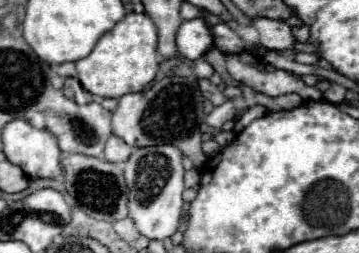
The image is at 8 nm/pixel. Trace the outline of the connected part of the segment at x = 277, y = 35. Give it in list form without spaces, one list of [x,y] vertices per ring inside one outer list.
[[[256,17],[256,19],[252,19],[252,25],[260,33],[260,45],[266,49],[274,49],[274,51],[292,49],[294,41],[296,41],[292,35],[292,29],[284,21]]]

